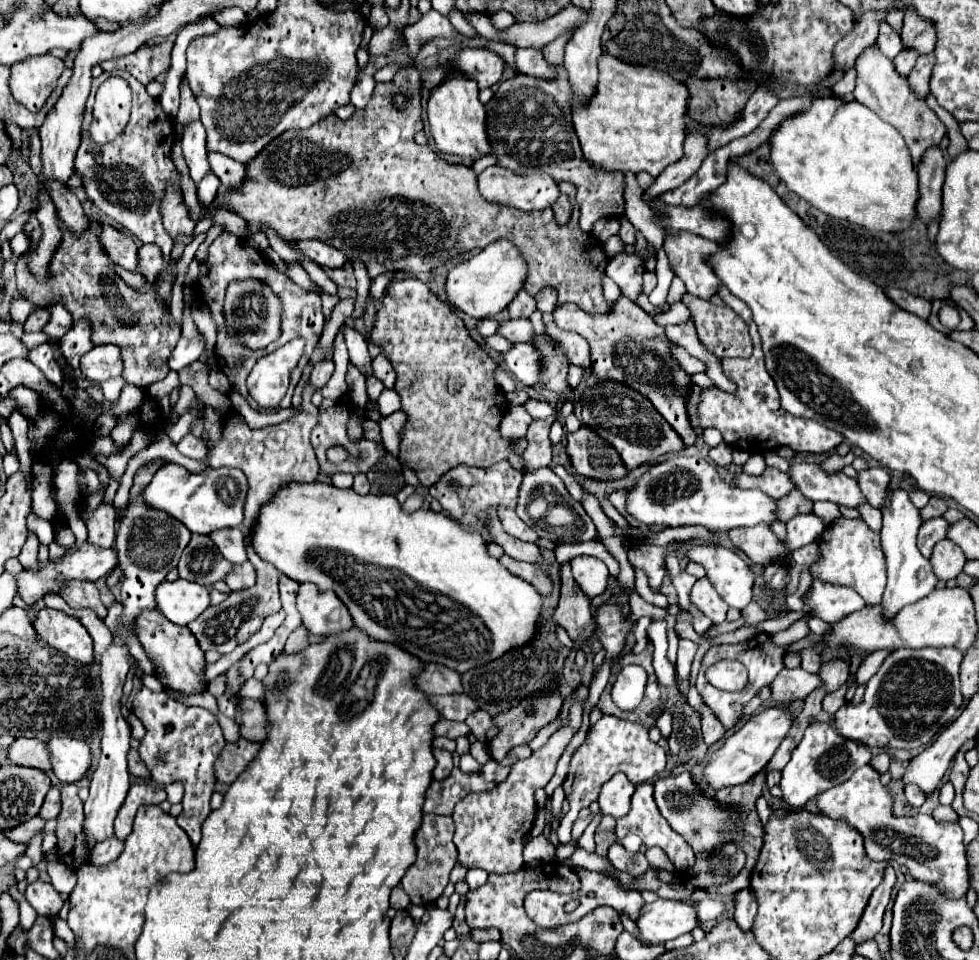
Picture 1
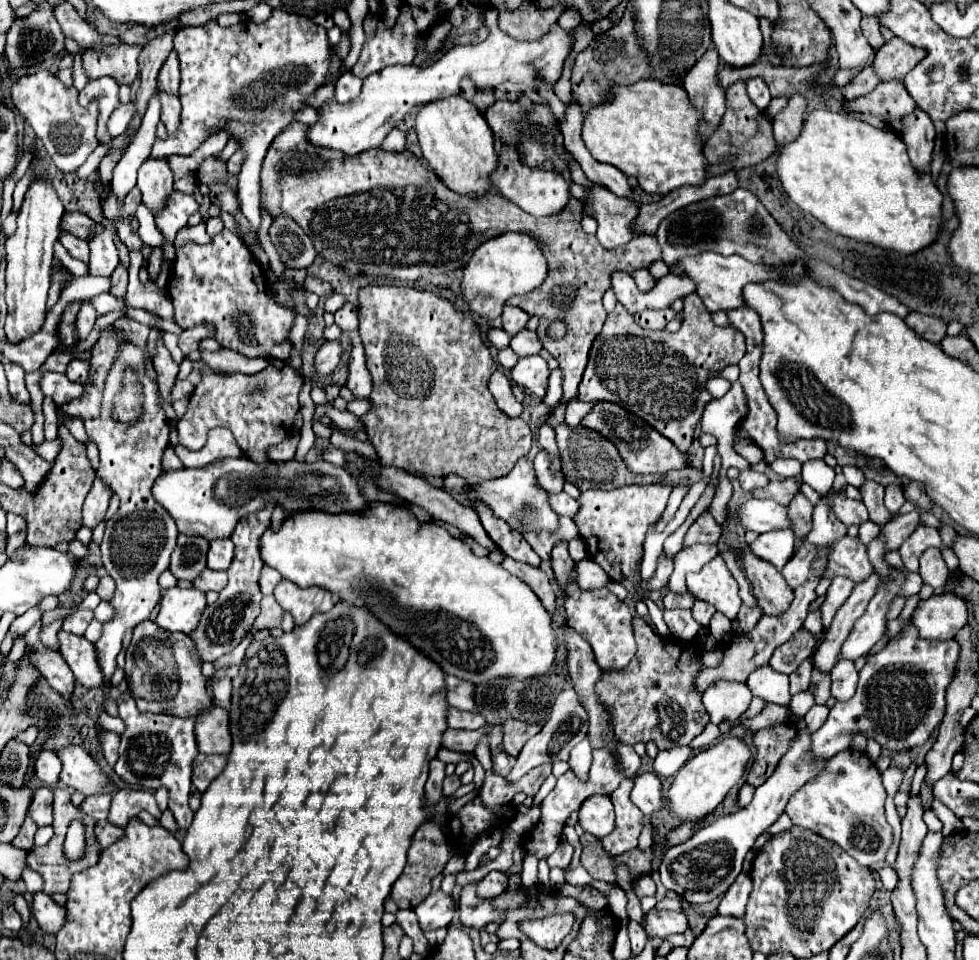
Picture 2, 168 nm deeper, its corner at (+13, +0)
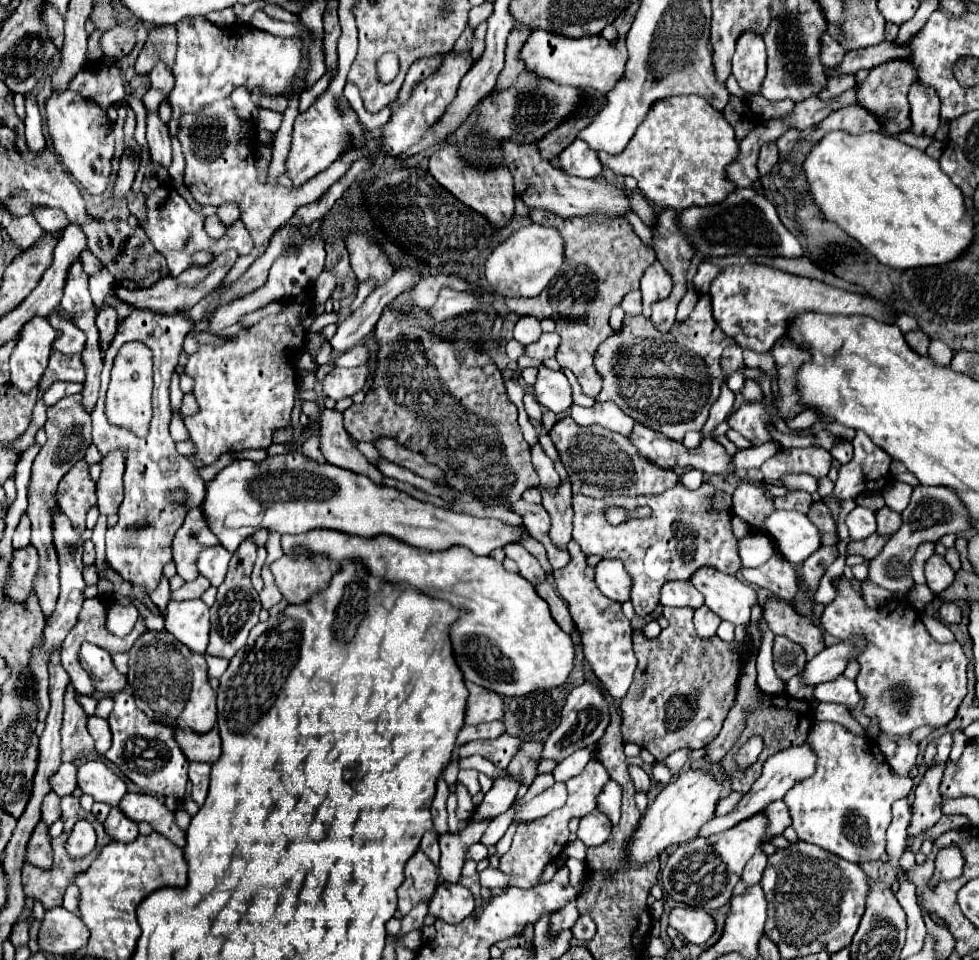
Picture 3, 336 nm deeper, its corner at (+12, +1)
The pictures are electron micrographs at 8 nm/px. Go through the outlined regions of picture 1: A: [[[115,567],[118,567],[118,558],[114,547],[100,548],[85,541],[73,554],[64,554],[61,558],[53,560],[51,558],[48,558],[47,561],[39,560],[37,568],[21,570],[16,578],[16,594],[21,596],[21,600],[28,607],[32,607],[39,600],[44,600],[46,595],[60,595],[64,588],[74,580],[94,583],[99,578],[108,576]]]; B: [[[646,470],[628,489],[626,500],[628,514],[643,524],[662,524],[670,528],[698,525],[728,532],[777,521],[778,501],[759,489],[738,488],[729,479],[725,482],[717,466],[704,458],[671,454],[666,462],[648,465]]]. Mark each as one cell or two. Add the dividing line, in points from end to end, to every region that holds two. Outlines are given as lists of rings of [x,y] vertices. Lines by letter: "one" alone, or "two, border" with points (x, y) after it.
A: one
B: one

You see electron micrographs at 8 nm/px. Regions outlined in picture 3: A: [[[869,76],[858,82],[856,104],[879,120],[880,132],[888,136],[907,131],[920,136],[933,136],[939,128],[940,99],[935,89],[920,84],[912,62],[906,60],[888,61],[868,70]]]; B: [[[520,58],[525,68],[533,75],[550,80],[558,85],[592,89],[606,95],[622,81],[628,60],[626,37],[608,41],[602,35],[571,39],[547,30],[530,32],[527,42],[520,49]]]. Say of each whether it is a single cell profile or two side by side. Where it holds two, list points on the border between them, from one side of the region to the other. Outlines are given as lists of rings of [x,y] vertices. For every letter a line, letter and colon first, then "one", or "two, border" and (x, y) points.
A: two, border (916, 78), (910, 84), (907, 92), (911, 122), (910, 130)
B: one

